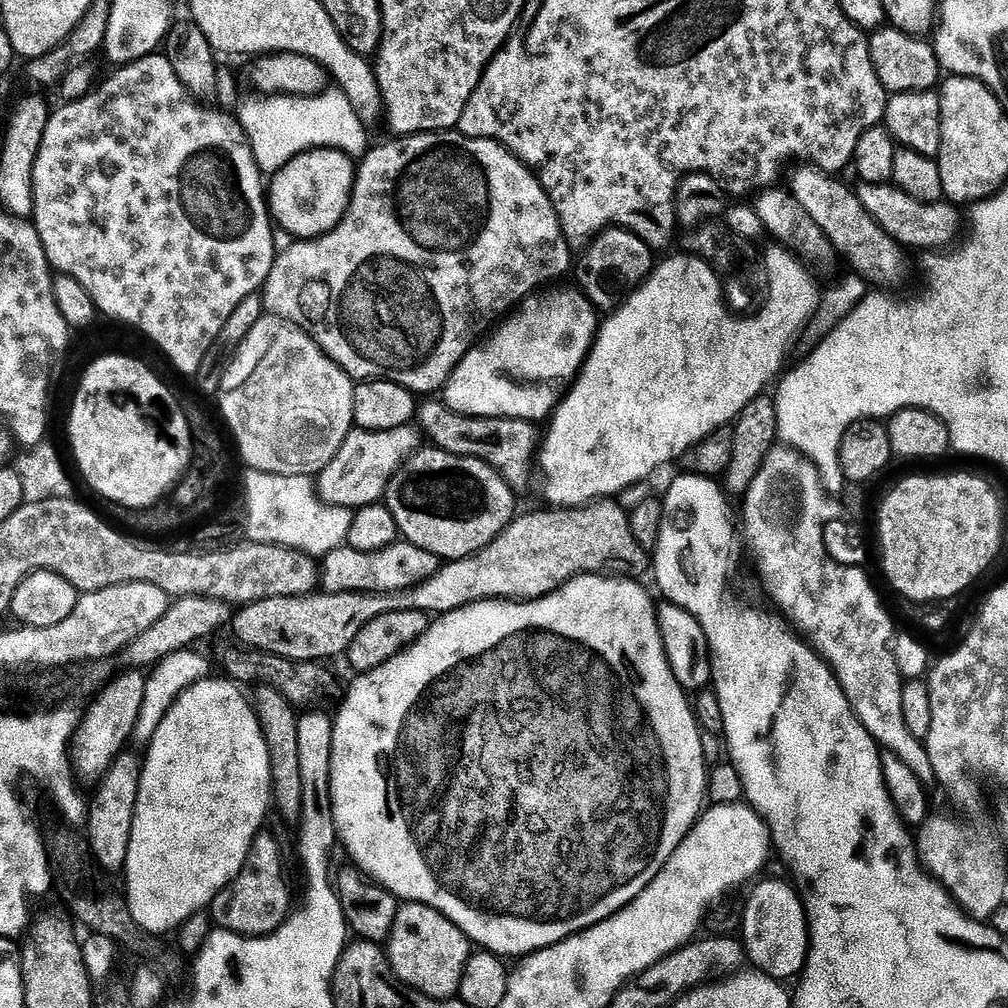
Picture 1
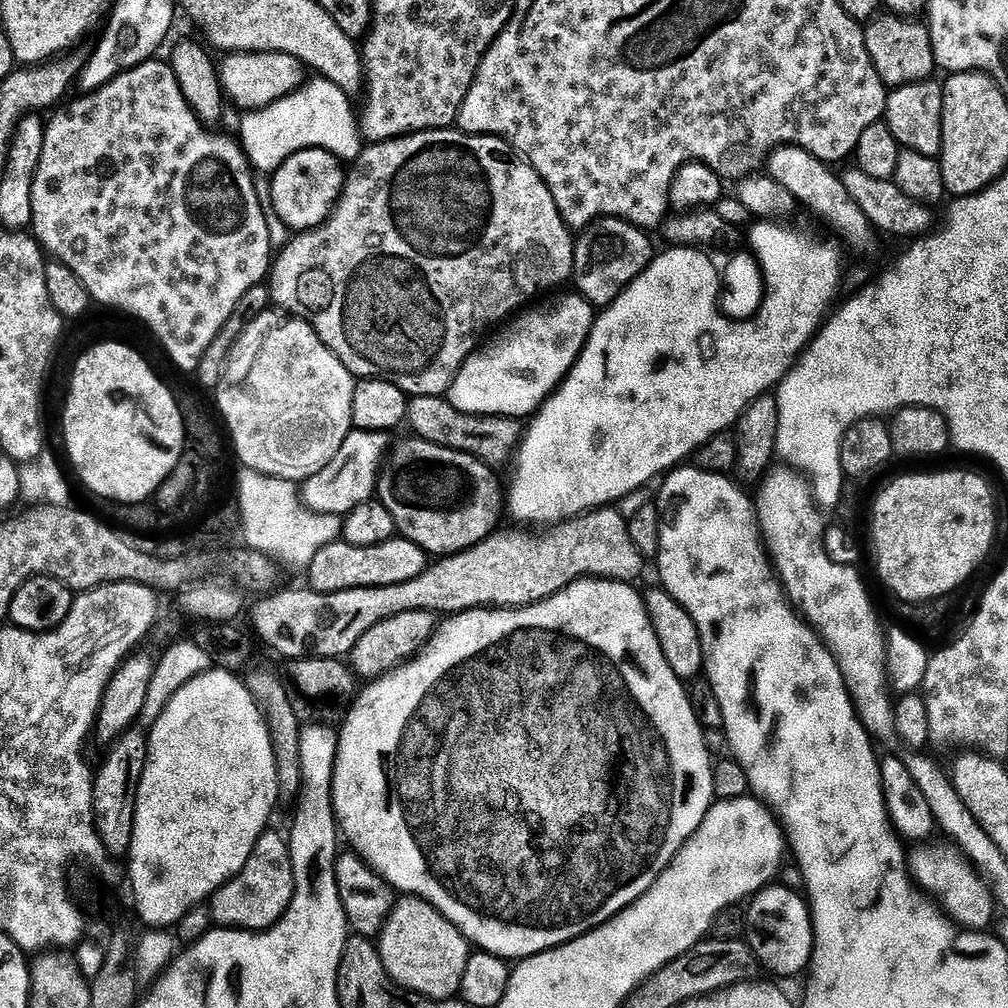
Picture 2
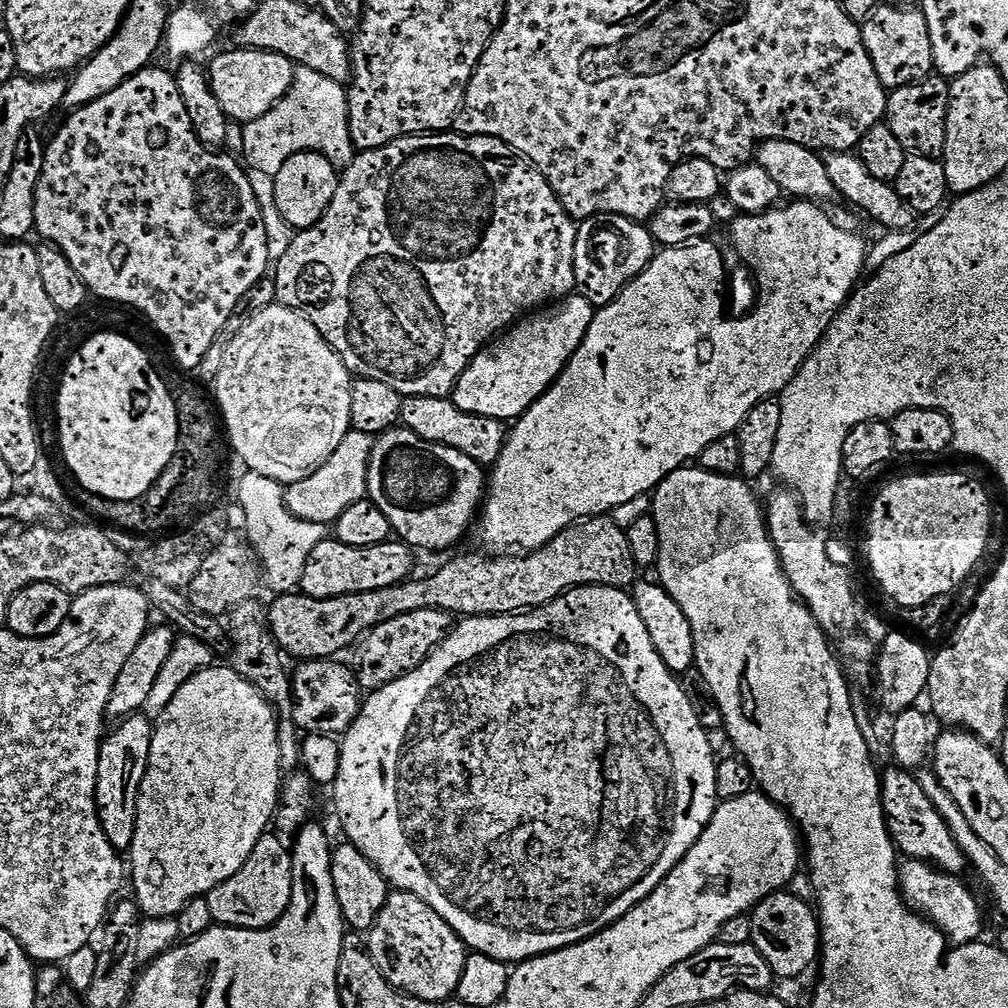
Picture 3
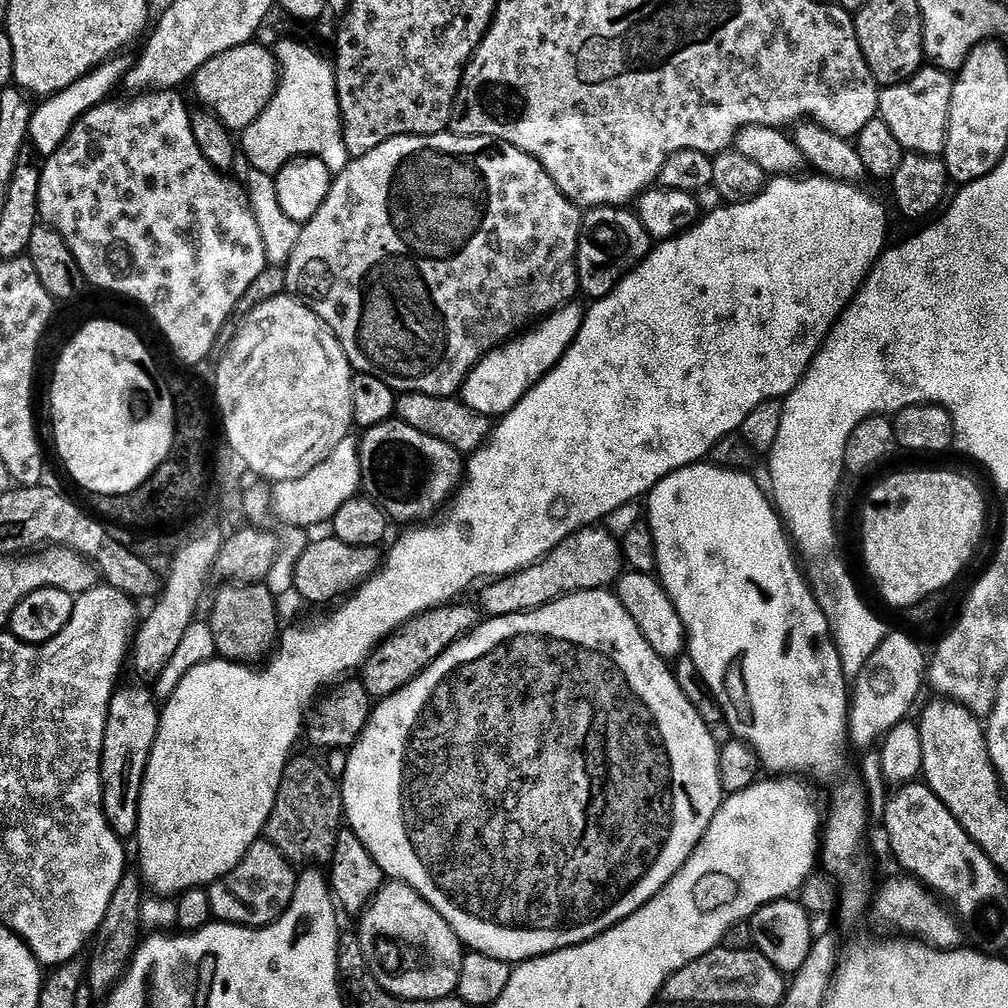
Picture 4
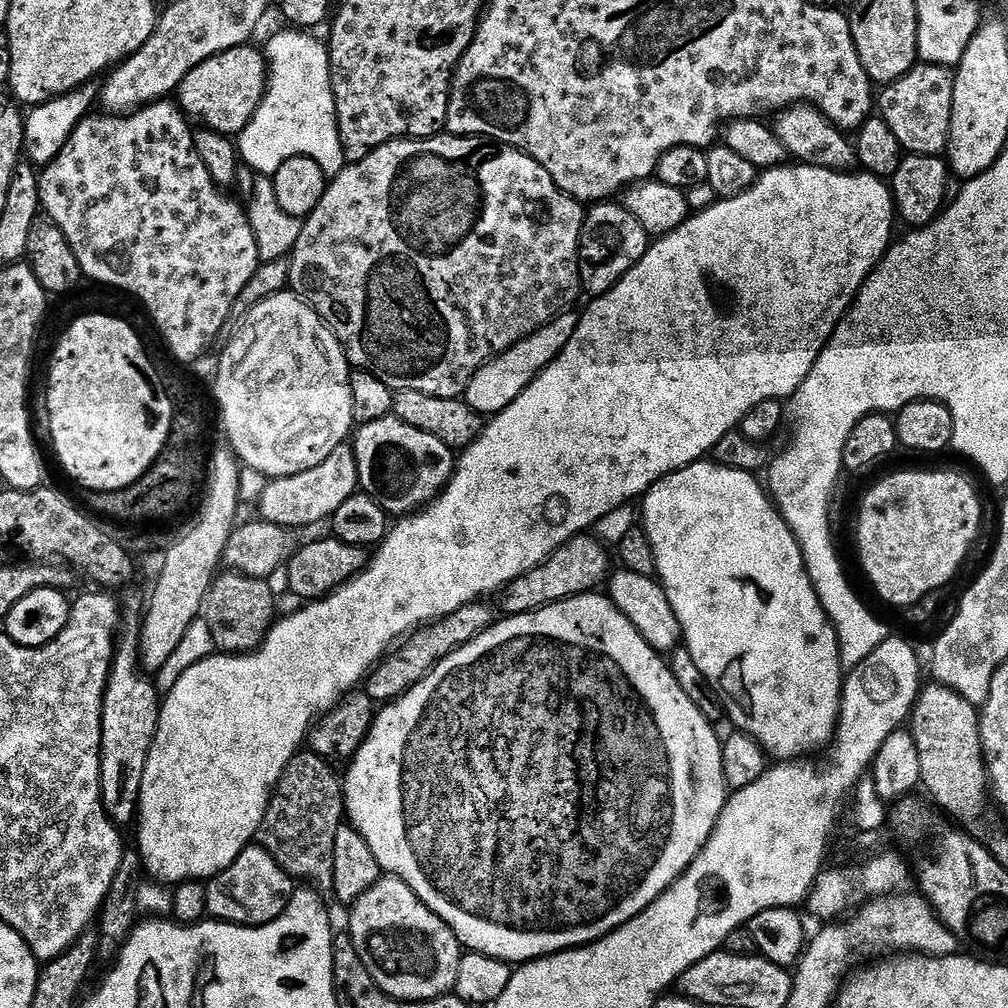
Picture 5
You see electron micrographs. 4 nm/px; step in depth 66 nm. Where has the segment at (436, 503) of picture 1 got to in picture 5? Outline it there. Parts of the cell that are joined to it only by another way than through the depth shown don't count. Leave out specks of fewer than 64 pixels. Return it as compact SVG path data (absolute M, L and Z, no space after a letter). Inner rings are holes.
M391 414L369 424L359 425L355 429L350 447L352 455L356 457L356 478L363 495L378 502L378 506L382 506L392 518L403 518L431 504L452 479L453 449L447 448L438 438L434 438L434 434L426 434L409 424L403 424L397 416Z

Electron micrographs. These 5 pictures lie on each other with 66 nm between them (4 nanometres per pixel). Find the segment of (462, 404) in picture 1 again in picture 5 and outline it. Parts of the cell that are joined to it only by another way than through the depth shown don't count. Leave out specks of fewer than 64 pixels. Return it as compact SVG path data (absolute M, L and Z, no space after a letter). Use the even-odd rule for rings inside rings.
M561 314L545 328L539 328L534 334L530 334L522 342L510 346L504 352L499 352L497 356L487 360L468 382L468 388L463 394L463 401L468 404L475 412L480 413L481 417L491 418L496 413L506 410L534 382L534 378L539 372L544 372L554 358L570 342L570 338L576 329L577 317L575 315Z

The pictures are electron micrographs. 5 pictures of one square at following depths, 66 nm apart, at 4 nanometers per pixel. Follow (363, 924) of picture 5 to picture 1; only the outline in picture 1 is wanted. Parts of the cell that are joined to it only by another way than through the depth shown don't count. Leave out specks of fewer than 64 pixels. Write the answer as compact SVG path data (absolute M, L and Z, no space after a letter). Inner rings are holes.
M400 904L392 934L386 941L388 963L403 984L435 1000L453 999L460 991L466 962L474 951L464 931L429 904Z

